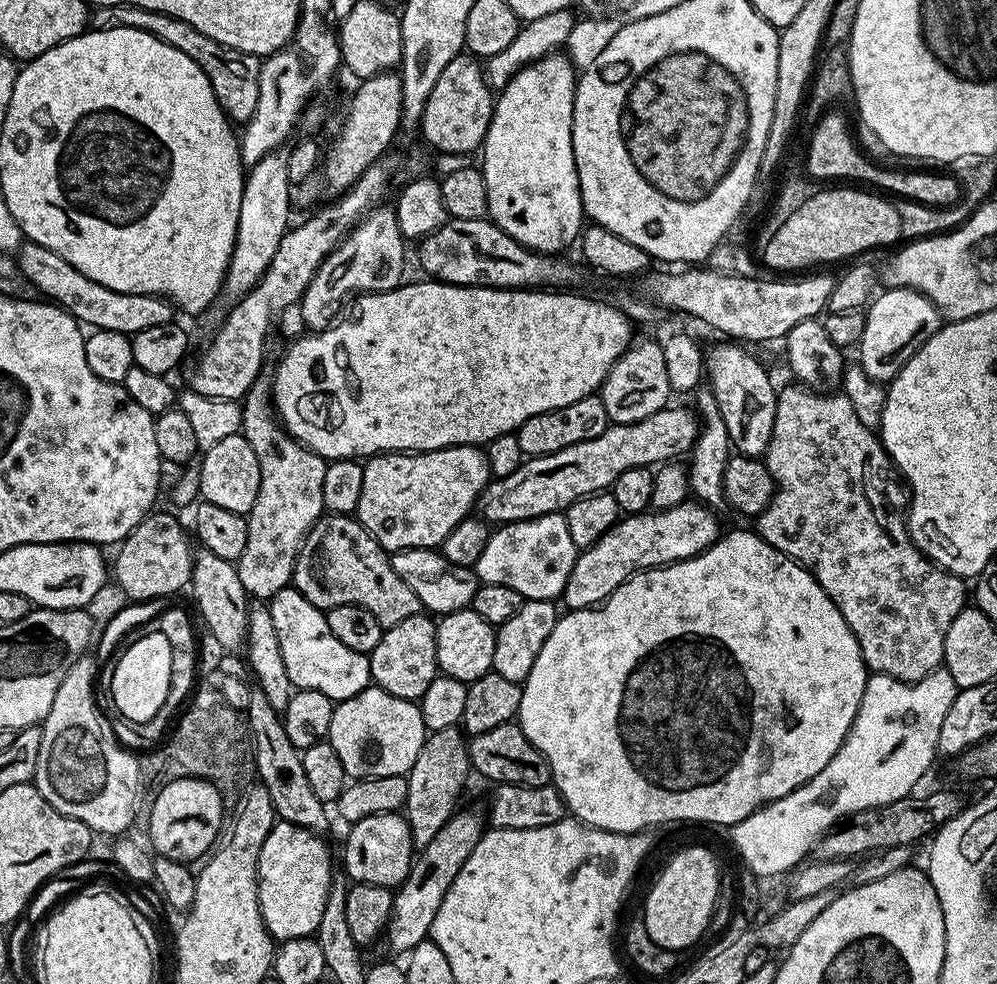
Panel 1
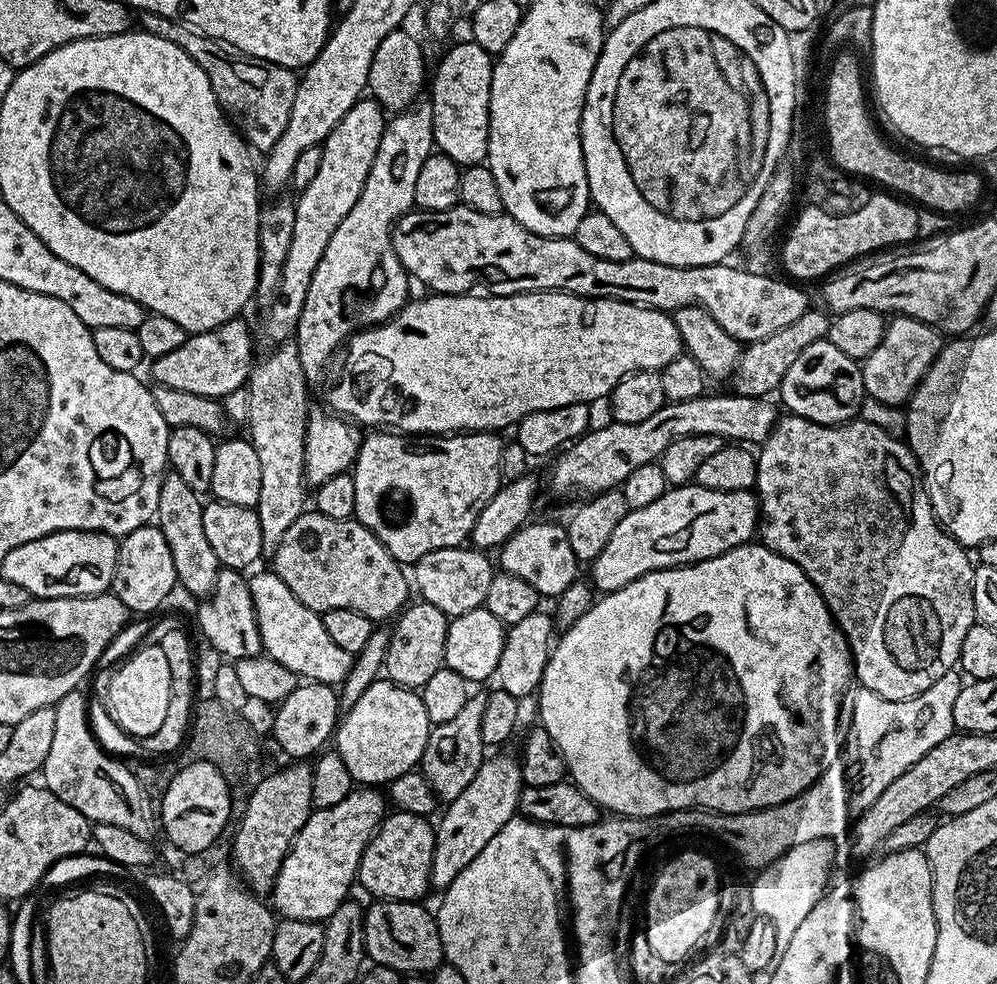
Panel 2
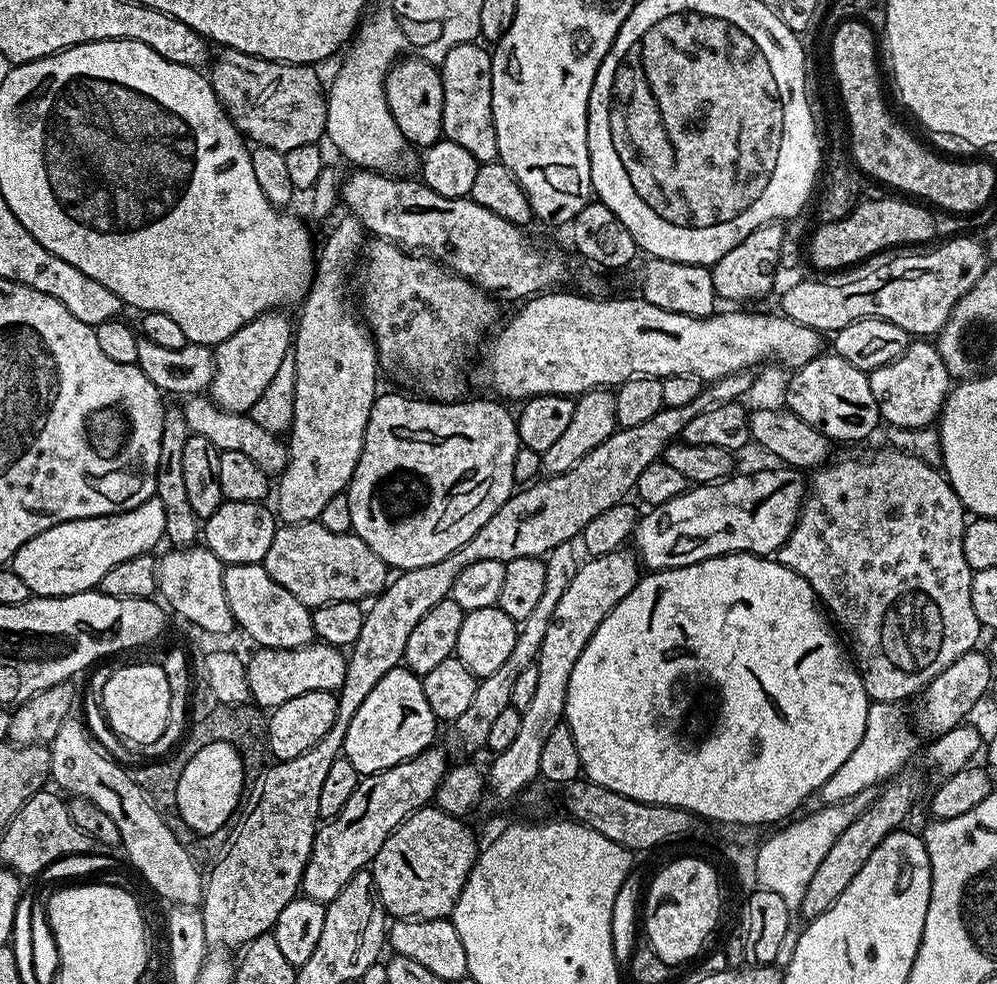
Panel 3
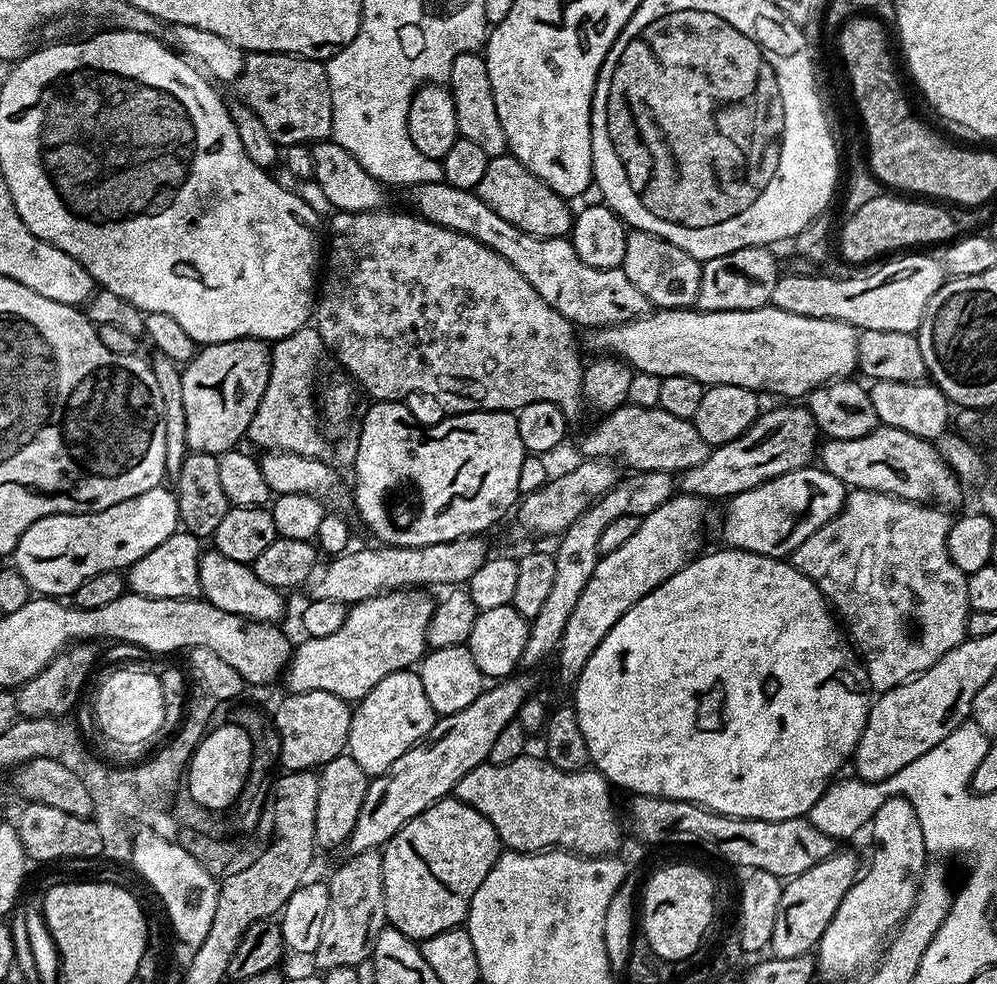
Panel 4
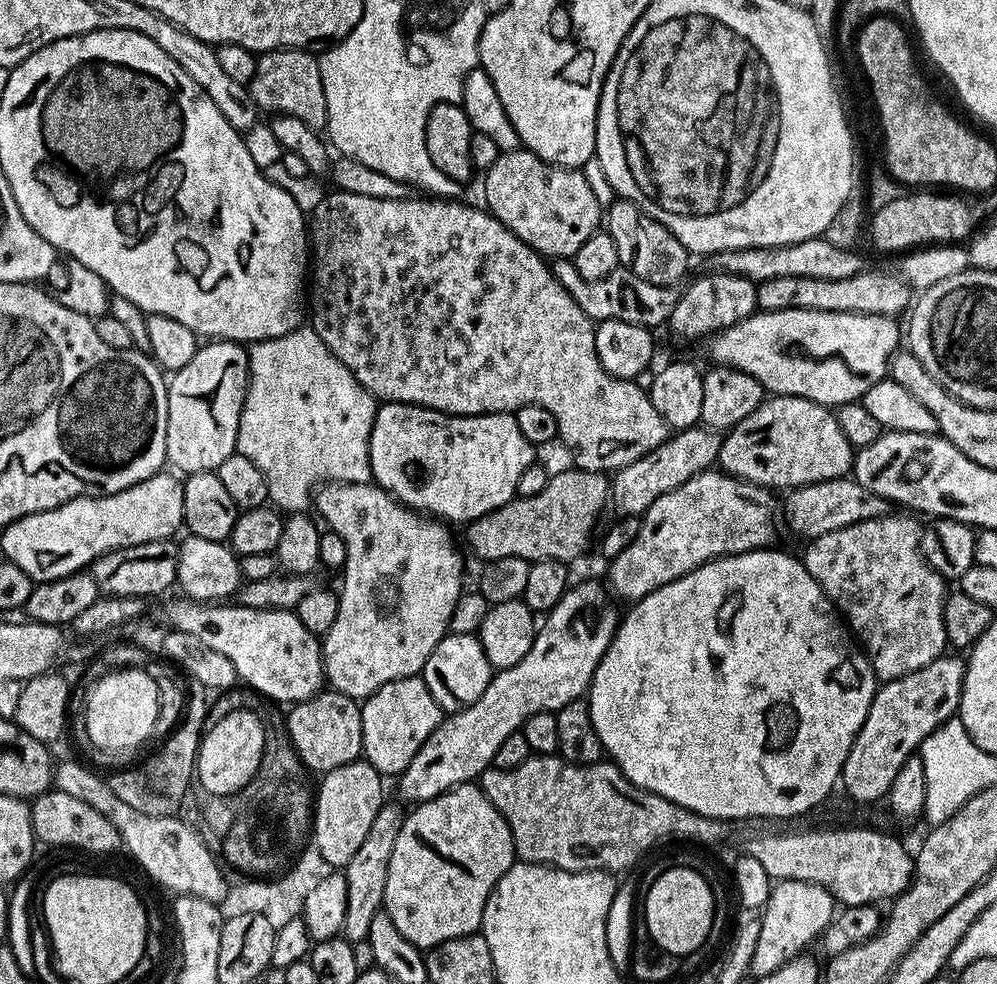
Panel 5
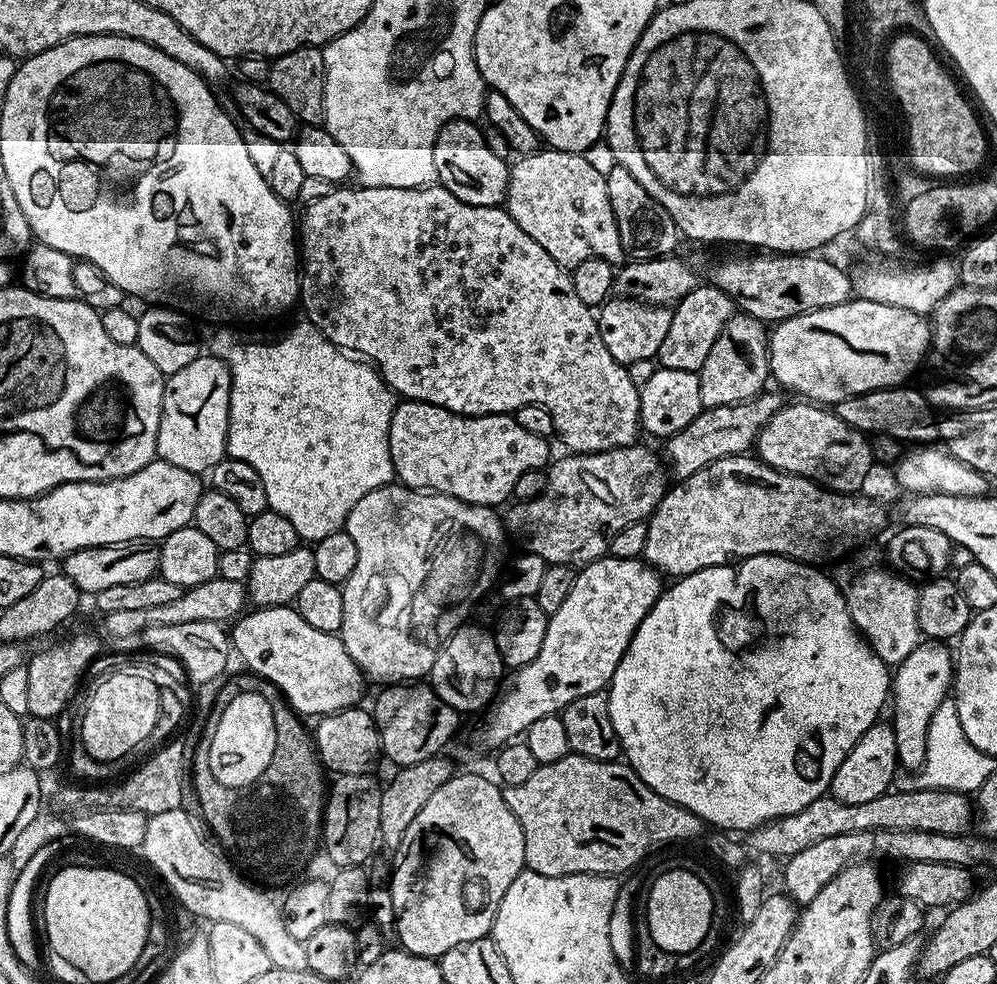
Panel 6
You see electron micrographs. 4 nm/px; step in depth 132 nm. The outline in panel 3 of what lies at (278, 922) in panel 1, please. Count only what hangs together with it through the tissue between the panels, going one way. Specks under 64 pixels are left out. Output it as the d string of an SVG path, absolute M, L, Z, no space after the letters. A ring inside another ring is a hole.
M433 746L398 766L390 766L360 779L354 794L350 794L339 814L316 829L314 846L300 879L303 895L323 905L334 899L338 890L342 890L354 874L365 871L371 865L378 850L382 850L382 842L390 838L395 828L410 813L425 807L435 797L436 787L449 767L450 760L444 757L443 750Z

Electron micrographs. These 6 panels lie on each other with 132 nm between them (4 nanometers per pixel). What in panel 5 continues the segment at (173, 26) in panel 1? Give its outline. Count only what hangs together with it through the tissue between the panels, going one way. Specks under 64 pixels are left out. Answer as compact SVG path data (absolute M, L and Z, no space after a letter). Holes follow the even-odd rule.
M276 48L273 52L259 53L250 91L261 113L302 118L306 126L324 130L328 126L326 90L322 86L319 59L310 53L303 48Z

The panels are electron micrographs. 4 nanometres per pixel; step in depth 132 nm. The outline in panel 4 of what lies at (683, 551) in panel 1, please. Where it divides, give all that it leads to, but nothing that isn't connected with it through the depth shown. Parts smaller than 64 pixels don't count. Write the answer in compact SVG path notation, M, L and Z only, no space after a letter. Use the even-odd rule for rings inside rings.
M809 466L790 470L731 497L720 524L720 536L727 547L738 548L741 552L788 558L814 534L814 530L820 530L840 513L845 495L846 485L825 468Z

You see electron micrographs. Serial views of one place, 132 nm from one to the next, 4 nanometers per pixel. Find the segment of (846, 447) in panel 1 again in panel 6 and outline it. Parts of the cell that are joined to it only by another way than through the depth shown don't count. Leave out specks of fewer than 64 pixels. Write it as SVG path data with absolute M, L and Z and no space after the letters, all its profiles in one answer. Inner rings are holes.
M862 548L841 559L830 572L830 579L846 602L848 619L854 622L857 633L864 637L872 652L878 654L881 665L895 666L922 643L918 588L913 581L888 567L881 549L879 552L876 548Z

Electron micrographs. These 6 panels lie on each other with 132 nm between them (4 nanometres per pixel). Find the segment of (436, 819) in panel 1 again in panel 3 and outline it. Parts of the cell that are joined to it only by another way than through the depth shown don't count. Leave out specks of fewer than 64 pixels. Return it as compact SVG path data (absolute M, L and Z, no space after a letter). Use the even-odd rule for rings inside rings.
M571 543L563 544L549 552L545 557L545 589L537 609L530 614L528 619L521 621L517 629L514 650L511 651L509 658L506 658L506 662L494 674L483 677L477 683L473 701L470 702L468 709L453 721L451 725L452 740L462 751L476 752L479 748L483 749L487 745L490 738L491 723L502 714L504 709L511 707L515 679L522 674L522 671L533 667L536 656L541 650L542 640L546 638L547 627L550 626L554 609L558 606L558 601L565 594L567 587L570 586L570 581L574 578L580 565L580 560L576 558L572 547L574 546Z

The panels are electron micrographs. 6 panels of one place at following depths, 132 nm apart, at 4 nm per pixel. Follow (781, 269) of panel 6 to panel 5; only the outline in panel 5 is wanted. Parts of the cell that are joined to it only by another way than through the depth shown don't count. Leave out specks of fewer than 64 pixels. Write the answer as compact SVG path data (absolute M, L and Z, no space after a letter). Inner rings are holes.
M865 270L854 274L850 278L770 278L762 282L756 289L756 307L761 312L777 312L787 308L809 308L815 312L857 312L871 316L899 317L899 312L913 303L914 292L908 287L907 280L899 275L891 276L888 272L871 272Z

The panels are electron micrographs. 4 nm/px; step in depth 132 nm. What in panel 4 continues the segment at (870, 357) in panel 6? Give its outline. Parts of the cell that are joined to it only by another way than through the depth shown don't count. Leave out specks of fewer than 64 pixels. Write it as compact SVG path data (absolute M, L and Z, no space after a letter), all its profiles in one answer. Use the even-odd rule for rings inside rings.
M771 306L725 312L665 308L649 311L648 315L625 324L595 329L591 333L592 344L597 348L597 353L611 354L627 362L637 372L649 372L661 378L689 376L705 386L729 384L751 388L757 394L773 392L776 396L788 396L784 398L804 398L821 384L851 377L857 371L857 335L857 329L841 320L786 314L786 310L778 310Z

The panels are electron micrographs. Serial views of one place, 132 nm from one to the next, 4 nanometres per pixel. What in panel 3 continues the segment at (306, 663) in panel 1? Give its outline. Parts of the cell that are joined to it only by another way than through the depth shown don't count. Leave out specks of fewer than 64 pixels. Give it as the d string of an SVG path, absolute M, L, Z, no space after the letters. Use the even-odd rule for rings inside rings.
M229 564L224 570L224 585L226 586L226 602L230 602L230 610L232 611L233 621L241 628L250 639L253 645L261 648L300 648L304 644L313 643L312 635L312 614L311 611L302 602L298 602L298 598L294 598L294 594L290 594L290 590L286 590L282 586L278 586L278 582L274 582L274 578L270 578L270 574L266 574L263 564Z

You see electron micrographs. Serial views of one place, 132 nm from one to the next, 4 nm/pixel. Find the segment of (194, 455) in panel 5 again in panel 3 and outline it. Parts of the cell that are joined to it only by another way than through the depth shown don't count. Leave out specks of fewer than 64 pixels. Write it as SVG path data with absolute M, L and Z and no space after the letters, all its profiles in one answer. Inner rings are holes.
M280 310L263 312L255 316L246 326L242 326L230 338L215 345L216 372L212 375L210 398L227 412L251 413L256 407L258 398L270 386L274 374L278 374L278 366L282 366L282 358L292 351L294 343L294 324L284 317Z

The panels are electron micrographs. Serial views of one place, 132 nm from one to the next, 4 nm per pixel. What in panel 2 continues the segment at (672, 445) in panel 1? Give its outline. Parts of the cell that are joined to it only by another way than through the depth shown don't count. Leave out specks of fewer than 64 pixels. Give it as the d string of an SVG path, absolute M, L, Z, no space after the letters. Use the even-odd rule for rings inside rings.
M705 394L686 402L665 402L658 414L650 414L650 418L642 422L607 422L601 428L593 427L551 461L553 490L564 496L567 492L595 494L619 488L626 478L630 478L630 473L638 470L638 466L659 461L666 446L670 446L678 436L714 434L725 442L743 442L748 446L763 444L778 419L777 405L772 405L771 399L763 396L727 395Z

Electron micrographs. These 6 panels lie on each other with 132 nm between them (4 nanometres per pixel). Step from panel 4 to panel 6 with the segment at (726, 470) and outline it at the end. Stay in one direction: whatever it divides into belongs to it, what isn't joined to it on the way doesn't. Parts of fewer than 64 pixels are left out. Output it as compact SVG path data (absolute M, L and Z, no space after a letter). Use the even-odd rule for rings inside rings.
M796 402L800 404L785 403L766 422L766 426L756 439L754 452L759 459L779 472L789 472L795 476L801 476L812 480L816 484L822 484L825 488L831 488L833 492L845 494L856 494L868 480L868 471L874 468L872 458L872 445L869 437L858 431L854 425L846 423L842 418L836 416L835 411L821 406L815 402Z

